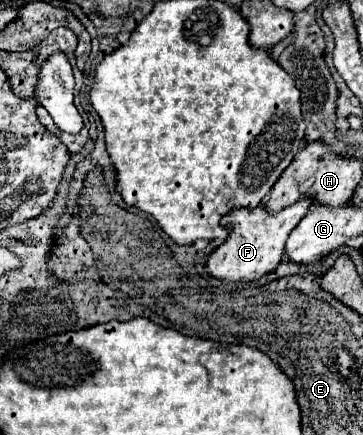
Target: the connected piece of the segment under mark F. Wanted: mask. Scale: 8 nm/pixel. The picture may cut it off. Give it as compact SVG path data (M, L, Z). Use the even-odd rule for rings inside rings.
M299 200L293 206L283 208L283 212L277 212L271 216L263 206L253 208L251 212L247 210L235 210L225 216L225 222L229 226L229 236L227 240L213 250L213 254L207 258L207 272L225 282L253 282L259 280L261 276L273 272L283 256L283 248L287 242L287 236L291 230L299 224L301 216L309 210L311 200Z

